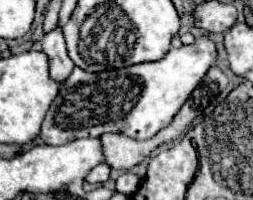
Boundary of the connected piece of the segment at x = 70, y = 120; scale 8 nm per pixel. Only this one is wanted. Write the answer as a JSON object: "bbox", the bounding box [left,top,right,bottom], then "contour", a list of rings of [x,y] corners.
{"bbox":[39,36,215,144],"contour":[[[199,36],[193,44],[171,48],[165,58],[155,62],[141,62],[105,72],[85,72],[75,66],[57,98],[51,102],[39,138],[45,144],[67,144],[77,138],[95,138],[105,132],[119,132],[135,140],[153,138],[173,120],[215,62],[215,42],[209,36]]]}

